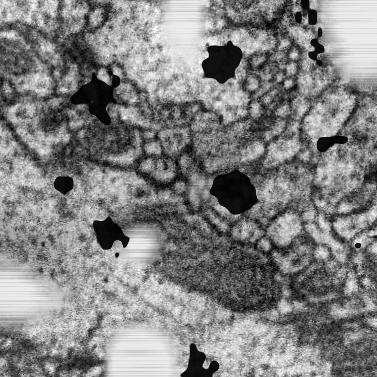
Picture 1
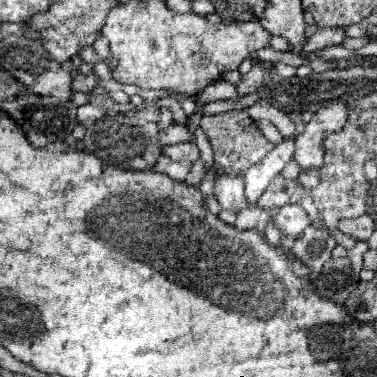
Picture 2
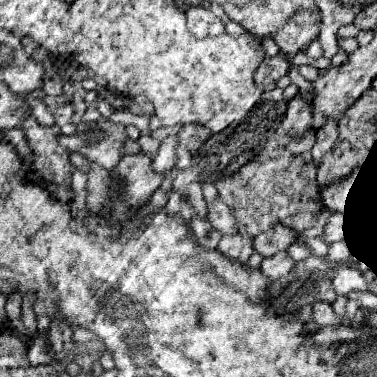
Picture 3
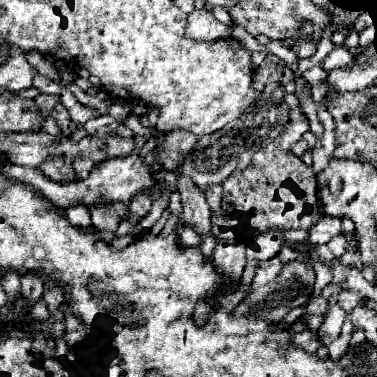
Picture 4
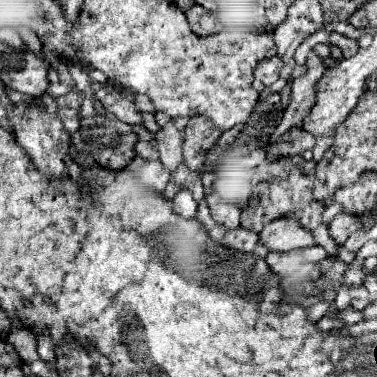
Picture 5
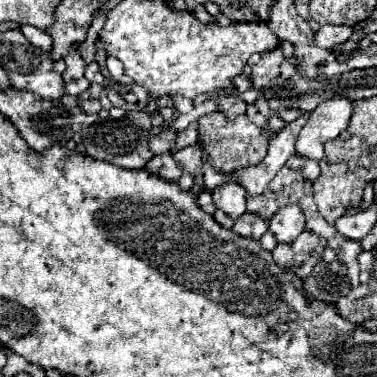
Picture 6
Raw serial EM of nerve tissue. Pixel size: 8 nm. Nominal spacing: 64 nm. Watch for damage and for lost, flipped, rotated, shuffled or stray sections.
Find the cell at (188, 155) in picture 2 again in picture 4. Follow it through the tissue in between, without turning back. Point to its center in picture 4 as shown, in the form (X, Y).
(196, 211)

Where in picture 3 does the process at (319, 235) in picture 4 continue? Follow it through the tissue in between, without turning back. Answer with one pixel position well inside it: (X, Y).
(337, 228)

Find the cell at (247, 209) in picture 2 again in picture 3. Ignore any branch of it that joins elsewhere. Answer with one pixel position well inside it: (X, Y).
(239, 246)

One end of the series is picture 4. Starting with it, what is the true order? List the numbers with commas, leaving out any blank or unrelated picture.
4, 3, 5, 1, 6, 2

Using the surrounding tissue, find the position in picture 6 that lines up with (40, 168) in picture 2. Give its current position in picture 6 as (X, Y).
(40, 168)

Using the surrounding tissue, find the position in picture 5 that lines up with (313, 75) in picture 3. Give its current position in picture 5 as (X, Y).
(313, 75)

